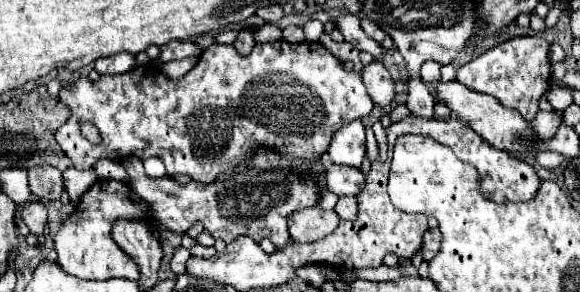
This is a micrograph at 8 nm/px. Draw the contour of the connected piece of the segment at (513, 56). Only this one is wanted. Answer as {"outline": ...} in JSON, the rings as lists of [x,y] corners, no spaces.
{"outline":[[[515,37],[459,67],[455,79],[471,91],[497,97],[501,105],[517,109],[527,121],[533,121],[539,111],[539,99],[545,95],[551,81],[551,63],[547,51],[549,43],[543,37]]]}

